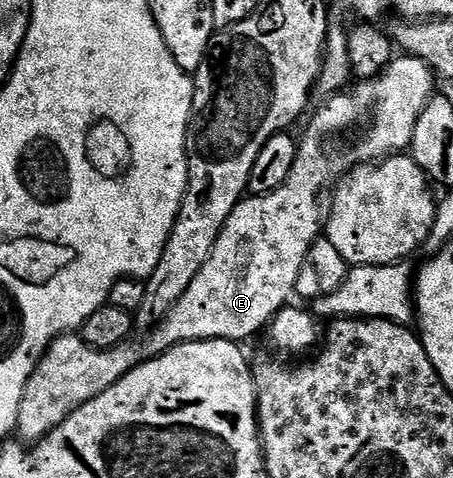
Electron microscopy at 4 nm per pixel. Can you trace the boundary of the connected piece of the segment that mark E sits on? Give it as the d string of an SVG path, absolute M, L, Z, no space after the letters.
M397 56L375 78L356 81L350 88L330 95L324 101L327 103L312 116L311 123L304 128L303 138L301 134L293 172L289 172L287 182L268 194L244 197L237 208L233 208L229 220L225 220L225 228L221 228L221 236L217 236L217 244L213 244L213 252L209 252L209 260L205 260L201 272L197 272L197 277L193 284L189 284L185 296L177 300L177 304L163 317L162 322L144 337L147 339L143 343L128 340L120 346L114 346L112 350L98 350L74 333L65 334L51 343L51 347L44 352L43 359L37 364L33 376L29 376L25 384L25 392L19 405L18 437L27 444L41 441L77 408L93 400L93 396L101 396L101 392L113 388L113 384L117 384L117 380L124 378L134 366L146 359L159 357L169 348L183 342L204 342L210 338L244 340L243 338L253 337L262 326L264 329L292 301L297 280L305 273L306 266L303 265L306 262L308 265L313 247L320 241L321 227L325 222L324 211L319 211L319 197L323 194L323 186L334 187L343 175L357 166L374 164L390 158L392 154L406 151L413 140L417 120L421 120L421 112L425 112L427 103L436 93L435 82L437 83L437 76L421 59Z

